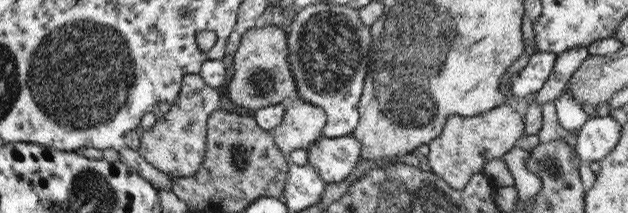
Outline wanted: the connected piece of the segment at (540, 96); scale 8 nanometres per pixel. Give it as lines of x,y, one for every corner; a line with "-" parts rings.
573,48
569,52
561,52
557,56
557,64
555,64
555,72
551,74
551,78
547,80
547,86
537,92
535,96
535,102
533,104
547,104
547,102
553,102
555,98
559,98
561,90
569,84
571,76
575,74
575,70
581,66
581,62
589,56
587,48

